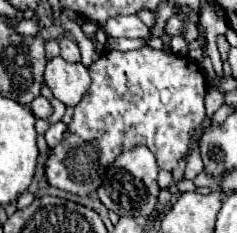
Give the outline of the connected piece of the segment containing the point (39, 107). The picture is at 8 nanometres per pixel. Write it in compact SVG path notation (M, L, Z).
M37 96L37 98L31 102L31 112L33 112L37 118L47 118L47 116L51 116L53 106L51 106L51 102L49 102L45 96Z

